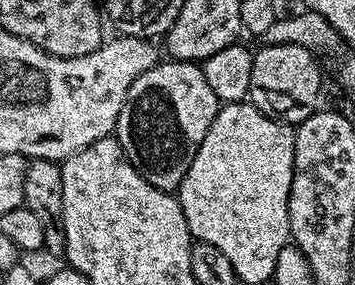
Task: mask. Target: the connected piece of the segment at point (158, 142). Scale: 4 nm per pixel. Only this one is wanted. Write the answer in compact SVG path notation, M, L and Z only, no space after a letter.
M164 59L134 79L116 120L114 136L146 183L172 193L186 179L186 171L190 171L190 163L194 163L194 155L221 104L197 62Z

